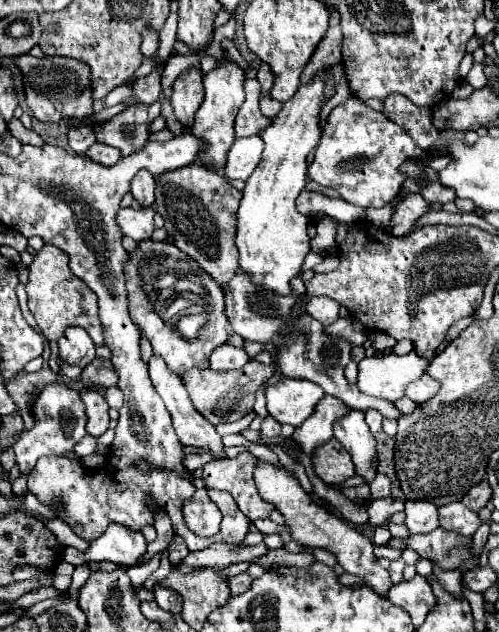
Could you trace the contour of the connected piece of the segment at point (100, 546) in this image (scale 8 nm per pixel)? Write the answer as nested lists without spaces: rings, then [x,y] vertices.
[[[110,522],[106,532],[90,542],[88,550],[81,552],[71,546],[64,549],[63,560],[75,566],[84,562],[114,562],[134,566],[136,560],[146,552],[146,540],[140,532],[126,530],[116,522]]]

